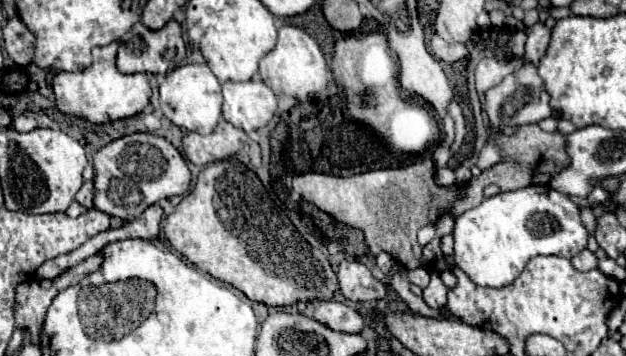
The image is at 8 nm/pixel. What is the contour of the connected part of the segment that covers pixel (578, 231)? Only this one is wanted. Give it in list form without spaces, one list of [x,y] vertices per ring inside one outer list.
[[[528,185],[518,191],[498,193],[490,199],[484,199],[478,207],[468,209],[456,219],[452,235],[454,235],[454,263],[476,285],[506,287],[522,273],[526,263],[536,255],[558,255],[564,259],[572,259],[576,253],[586,249],[590,233],[580,219],[580,207],[570,197],[554,191],[550,185]]]

